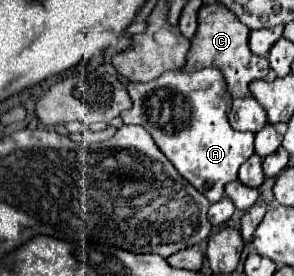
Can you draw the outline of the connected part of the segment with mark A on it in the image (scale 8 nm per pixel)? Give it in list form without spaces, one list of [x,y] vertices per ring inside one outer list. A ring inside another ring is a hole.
[[[214,68],[198,72],[164,72],[152,82],[130,82],[128,94],[134,106],[122,112],[124,124],[140,124],[154,138],[174,168],[210,202],[218,202],[224,186],[238,180],[238,168],[254,154],[254,134],[236,132],[228,122],[232,96]]]

